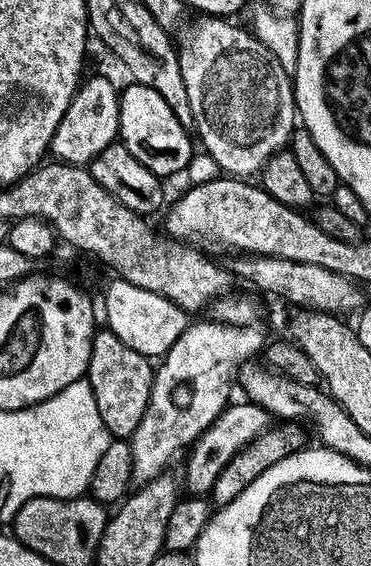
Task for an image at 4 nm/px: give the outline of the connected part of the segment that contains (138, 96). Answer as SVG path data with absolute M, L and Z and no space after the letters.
M133 82L127 83L127 88L121 89L118 101L120 102L120 122L118 123L118 135L120 143L124 145L152 174L159 178L174 176L177 172L182 172L190 164L190 155L194 148L190 145L191 133L172 114L172 109L168 107L168 102L143 84Z

